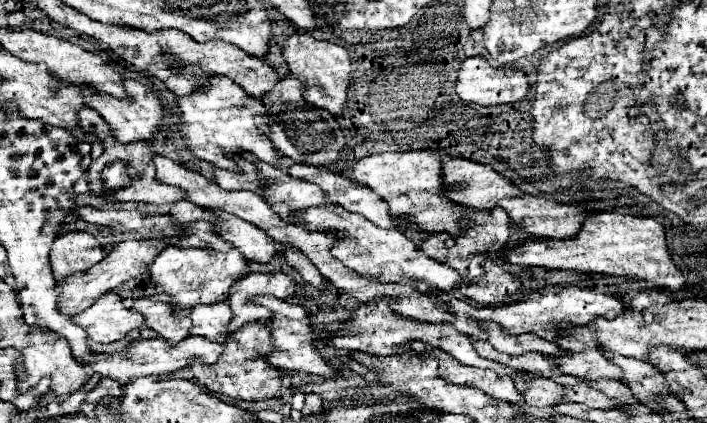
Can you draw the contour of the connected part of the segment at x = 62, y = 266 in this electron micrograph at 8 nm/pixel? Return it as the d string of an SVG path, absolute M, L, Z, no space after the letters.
M66 232L54 240L54 246L50 250L50 264L54 276L62 280L74 272L90 270L104 256L106 256L104 248L98 244L98 240L92 234Z

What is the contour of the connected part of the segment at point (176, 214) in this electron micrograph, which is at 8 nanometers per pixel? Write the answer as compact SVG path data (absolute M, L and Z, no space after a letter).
M180 200L180 202L174 202L174 206L170 208L170 216L178 220L178 224L190 224L194 220L208 220L208 222L214 222L214 216L210 214L210 210L204 210L188 200Z

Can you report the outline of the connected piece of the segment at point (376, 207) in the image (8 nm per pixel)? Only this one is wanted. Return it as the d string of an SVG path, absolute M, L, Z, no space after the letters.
M292 164L288 168L288 174L292 178L314 182L328 196L332 204L338 204L350 212L362 214L364 218L368 218L380 228L400 228L400 224L396 224L394 218L388 214L386 202L366 186L360 186L326 168L308 166L308 164Z

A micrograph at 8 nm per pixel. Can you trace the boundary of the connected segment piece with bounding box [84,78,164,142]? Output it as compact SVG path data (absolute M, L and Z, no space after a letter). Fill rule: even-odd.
M124 78L124 90L126 90L128 100L120 100L120 98L114 98L110 94L102 94L102 92L96 92L96 90L88 88L88 92L84 92L86 106L96 110L110 124L110 130L112 130L112 134L118 142L150 140L154 136L158 124L162 122L162 116L164 116L160 100L144 84L140 84L138 80Z

